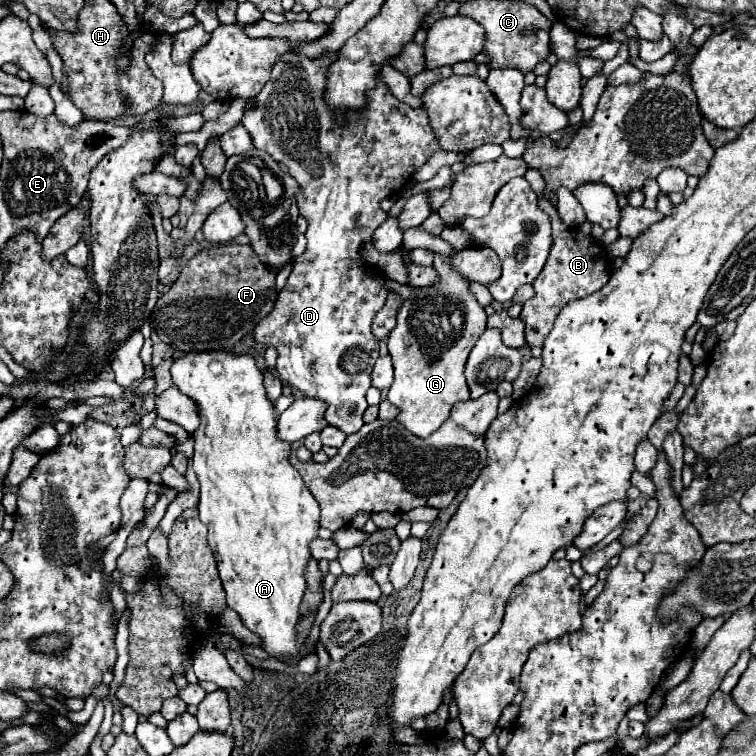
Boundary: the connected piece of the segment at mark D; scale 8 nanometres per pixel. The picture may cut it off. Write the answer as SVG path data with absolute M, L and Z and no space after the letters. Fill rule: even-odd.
M292 50L282 54L280 62L276 62L276 66L272 66L272 74L270 74L270 80L266 82L266 86L262 88L262 92L256 96L256 110L252 110L252 114L244 114L242 116L242 124L244 128L250 132L252 140L254 140L254 146L258 150L264 150L268 152L276 162L282 162L288 170L288 174L300 184L302 192L298 194L298 208L300 208L300 214L308 220L308 230L306 230L306 240L308 240L308 246L306 246L306 252L302 256L296 256L292 258L290 266L292 266L292 272L286 280L286 286L282 288L282 292L278 294L278 300L272 308L272 312L256 324L256 328L252 330L252 336L258 344L264 344L266 348L268 346L274 346L278 350L278 362L276 362L276 370L278 370L278 376L284 384L288 384L290 388L294 390L300 390L306 398L316 398L316 400L322 400L326 402L326 422L330 426L336 426L340 428L344 434L354 434L356 430L362 428L362 414L364 410L368 408L366 404L366 390L370 388L370 372L372 372L372 366L378 358L378 348L380 348L380 340L372 334L372 318L376 316L376 312L384 306L386 298L392 294L384 282L388 280L386 276L380 276L380 274L370 274L364 266L364 260L360 256L360 248L364 242L370 242L374 230L388 218L386 212L380 208L380 202L388 196L392 196L398 188L404 188L408 182L410 182L410 176L434 154L440 150L438 146L438 140L436 140L436 134L432 132L430 124L428 124L428 114L426 114L426 108L416 108L412 110L410 106L404 106L402 102L398 102L392 94L388 94L388 88L384 86L382 80L378 80L376 88L368 92L368 106L362 114L352 114L350 120L346 122L342 116L340 120L334 120L332 116L332 110L328 108L328 104L322 100L322 94L324 94L324 88L326 88L326 70L330 66L330 62L336 58L336 54L328 54L326 58L318 58L318 60L310 60L310 58L304 58L304 56L296 56Z

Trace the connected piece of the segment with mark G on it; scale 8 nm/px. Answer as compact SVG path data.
M436 254L434 268L440 274L438 284L418 288L414 296L402 304L398 312L398 324L388 336L388 350L394 364L394 382L388 390L388 400L400 410L396 420L418 438L428 438L432 432L436 432L448 420L450 408L456 402L464 402L470 398L470 390L464 378L464 364L472 346L486 330L486 318L488 318L484 308L468 292L468 280L450 268L446 256Z

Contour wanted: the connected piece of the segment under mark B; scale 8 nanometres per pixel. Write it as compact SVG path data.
M552 216L552 238L554 242L550 248L550 256L544 264L544 270L540 272L538 280L532 284L536 294L528 302L524 302L520 312L520 318L526 324L526 330L524 330L526 344L530 348L544 344L544 338L552 330L552 324L560 314L560 310L566 306L566 302L600 290L610 278L606 248L598 240L594 240L590 234L582 234L578 228L570 228L562 220Z

